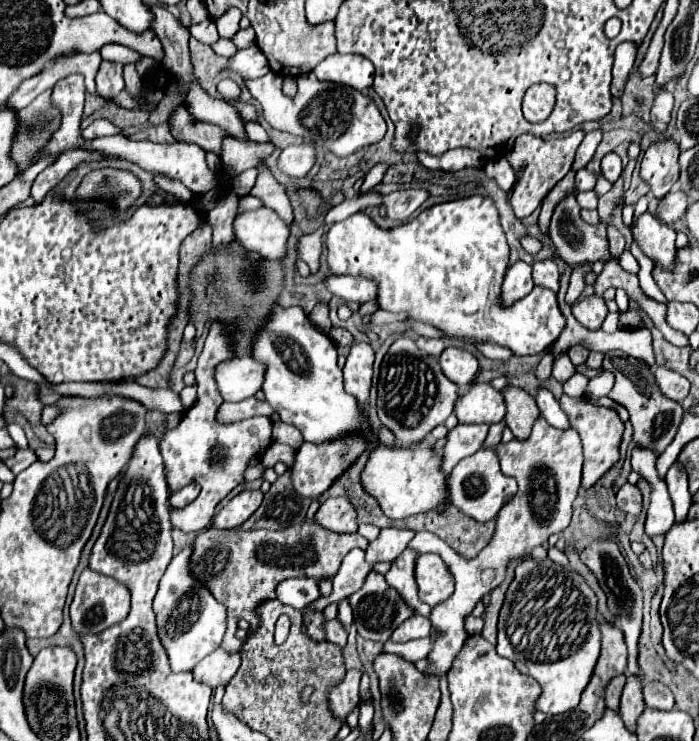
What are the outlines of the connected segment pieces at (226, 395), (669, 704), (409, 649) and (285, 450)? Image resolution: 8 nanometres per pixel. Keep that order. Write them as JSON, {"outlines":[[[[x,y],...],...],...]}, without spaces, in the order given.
{"outlines":[[[[235,354],[215,366],[215,384],[225,402],[251,398],[259,390],[259,382],[263,382],[263,366],[245,354]]],[[[649,682],[647,686],[643,686],[643,698],[645,706],[655,710],[671,710],[675,704],[671,690],[661,682]]],[[[431,636],[421,638],[421,640],[411,640],[411,642],[405,642],[405,644],[395,644],[395,642],[387,640],[383,644],[383,652],[393,652],[393,654],[399,654],[399,656],[405,656],[411,662],[417,662],[431,652],[431,646],[433,646],[431,640],[433,640]]],[[[277,442],[271,444],[271,448],[261,456],[261,464],[265,468],[273,468],[277,460],[285,462],[285,466],[291,468],[293,460],[295,460],[295,450],[291,446],[283,446],[283,444],[277,444]]]]}

